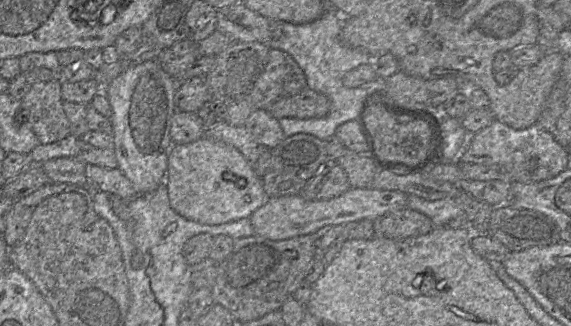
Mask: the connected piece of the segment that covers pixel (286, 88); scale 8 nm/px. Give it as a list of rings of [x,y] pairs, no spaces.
[[[270,49],[268,63],[248,101],[255,109],[268,110],[275,101],[296,95],[306,87],[305,74],[293,57],[280,49]]]

